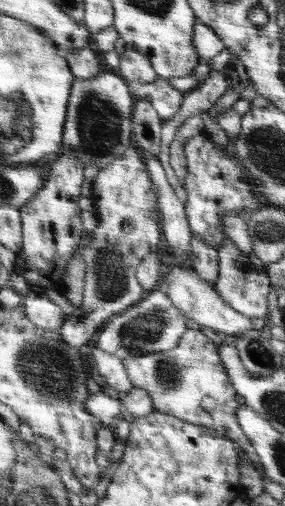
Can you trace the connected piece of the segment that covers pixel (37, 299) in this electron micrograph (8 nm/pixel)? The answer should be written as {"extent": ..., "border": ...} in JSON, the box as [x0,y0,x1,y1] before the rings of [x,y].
{"extent":[23,291,65,329],"border":[[[30,291],[23,297],[23,310],[26,319],[36,327],[59,329],[65,321],[60,306],[52,302],[46,294]]]}

